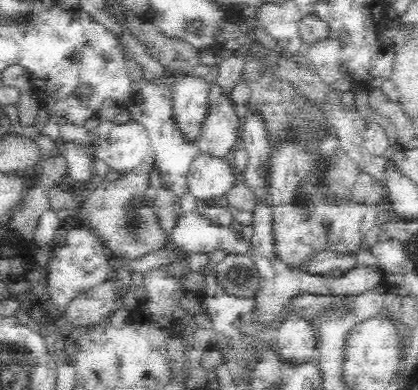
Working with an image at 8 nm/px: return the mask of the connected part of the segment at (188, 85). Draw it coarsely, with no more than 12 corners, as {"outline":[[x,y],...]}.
{"outline":[[184,75],[173,88],[173,113],[198,139],[213,83]]}

